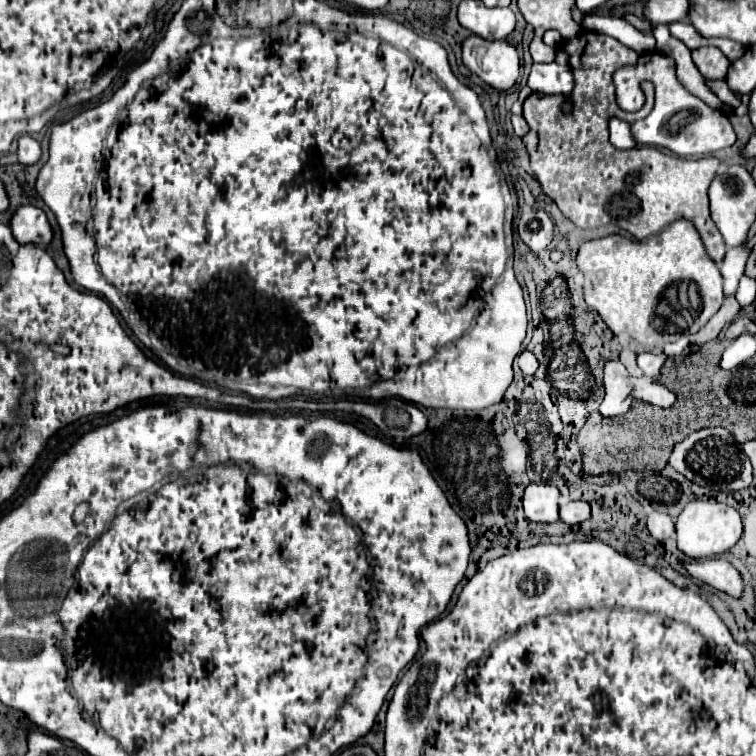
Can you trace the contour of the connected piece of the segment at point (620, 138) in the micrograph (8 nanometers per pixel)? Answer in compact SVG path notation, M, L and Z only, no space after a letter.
M610 118L608 122L608 128L610 128L610 142L616 146L616 148L634 148L634 138L632 138L632 132L630 132L630 124L628 122L622 122L618 118Z

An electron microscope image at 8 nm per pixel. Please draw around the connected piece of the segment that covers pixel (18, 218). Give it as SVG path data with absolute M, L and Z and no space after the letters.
M32 204L16 208L10 220L10 228L12 228L14 238L20 244L28 244L28 242L48 244L52 240L52 230L46 220L46 214Z

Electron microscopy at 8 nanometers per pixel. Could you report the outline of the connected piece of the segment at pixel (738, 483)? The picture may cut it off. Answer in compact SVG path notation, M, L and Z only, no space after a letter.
M720 426L696 430L688 434L682 442L678 442L670 456L670 466L700 486L716 482L724 484L728 490L742 490L752 482L752 466L748 456L742 452L734 436Z

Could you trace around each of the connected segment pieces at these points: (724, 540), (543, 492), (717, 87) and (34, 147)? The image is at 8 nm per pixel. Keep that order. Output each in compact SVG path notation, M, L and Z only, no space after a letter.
M692 500L684 508L684 512L678 516L676 532L678 532L678 548L686 556L694 560L702 560L702 558L712 558L712 556L728 552L742 536L742 520L740 520L740 514L728 504Z
M530 484L524 490L524 514L532 522L556 522L558 516L558 488L550 484Z
M706 79L706 84L719 97L719 99L727 104L730 104L734 109L741 104L741 100L735 97L734 94L729 93L730 89L725 80L709 80Z
M28 134L20 136L20 140L18 140L18 162L20 164L24 164L24 166L36 164L40 160L40 154L42 154L40 144L34 138L30 138Z

